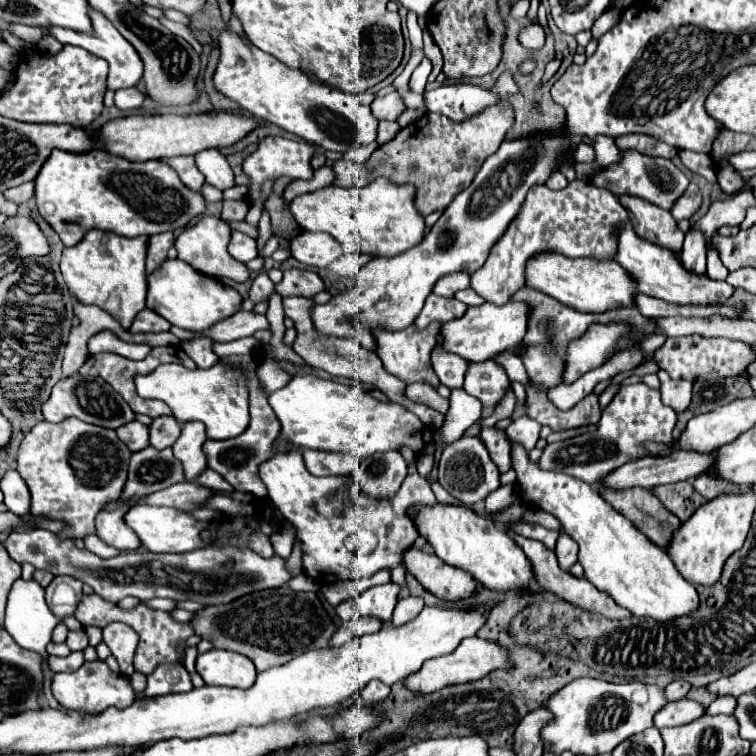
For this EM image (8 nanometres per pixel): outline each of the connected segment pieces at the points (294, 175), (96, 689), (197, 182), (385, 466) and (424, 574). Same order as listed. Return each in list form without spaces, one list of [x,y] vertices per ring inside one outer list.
[[[264,137],[258,145],[258,149],[254,153],[250,153],[244,163],[242,163],[242,171],[246,173],[250,185],[248,185],[248,199],[250,203],[256,203],[260,199],[262,187],[266,181],[276,183],[278,179],[304,179],[310,181],[314,177],[314,169],[310,165],[310,159],[316,151],[316,145],[306,143],[306,141],[292,141],[292,139],[284,139],[284,137]]]
[[[84,661],[78,671],[54,673],[52,695],[64,709],[82,709],[90,713],[100,713],[112,705],[126,707],[132,705],[136,699],[136,691],[132,687],[130,677],[112,671],[104,661]]]
[[[164,157],[164,159],[160,159],[160,161],[166,163],[166,165],[170,165],[170,167],[178,173],[180,181],[182,181],[188,189],[198,191],[198,189],[202,187],[204,175],[198,171],[198,167],[196,167],[196,163],[194,163],[194,157]]]
[[[376,453],[374,457],[360,461],[350,479],[366,495],[388,499],[402,485],[406,469],[406,461],[400,453]]]
[[[408,549],[404,553],[404,565],[428,593],[442,601],[464,601],[478,593],[476,581],[470,577],[470,573],[446,565],[436,555]]]

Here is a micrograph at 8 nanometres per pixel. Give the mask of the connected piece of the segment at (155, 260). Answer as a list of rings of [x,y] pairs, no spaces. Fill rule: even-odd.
[[[164,231],[164,233],[150,237],[148,259],[146,259],[146,275],[150,275],[156,267],[162,265],[162,261],[166,259],[166,253],[172,247],[172,243],[174,243],[174,231]]]

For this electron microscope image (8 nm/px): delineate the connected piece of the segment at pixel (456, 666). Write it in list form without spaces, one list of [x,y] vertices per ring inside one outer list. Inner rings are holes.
[[[468,637],[468,639],[462,639],[462,643],[452,653],[426,661],[426,665],[422,665],[422,669],[418,673],[412,673],[410,677],[406,677],[404,687],[408,691],[414,691],[414,693],[434,693],[434,691],[440,691],[446,685],[478,681],[484,675],[488,675],[490,671],[502,669],[502,667],[508,667],[508,665],[510,663],[508,663],[506,651],[500,645],[496,645],[492,641],[486,641],[486,639],[480,639],[480,637]]]

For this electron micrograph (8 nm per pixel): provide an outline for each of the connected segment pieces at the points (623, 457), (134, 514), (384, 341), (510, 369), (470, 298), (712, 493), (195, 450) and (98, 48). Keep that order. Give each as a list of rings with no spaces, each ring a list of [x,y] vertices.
[[[644,383],[626,385],[614,395],[610,405],[602,411],[594,439],[578,439],[578,447],[582,447],[582,453],[564,453],[564,445],[560,445],[560,441],[548,443],[542,451],[542,457],[538,459],[538,467],[544,471],[566,473],[570,477],[594,485],[600,477],[604,477],[618,465],[624,465],[624,461],[646,457],[646,451],[642,447],[644,441],[672,443],[674,423],[676,411],[660,401],[660,393],[656,389],[650,389]]]
[[[136,505],[124,515],[124,523],[138,535],[140,543],[150,553],[186,553],[186,551],[194,551],[194,549],[204,547],[204,543],[200,539],[200,531],[206,527],[206,523],[196,521],[178,509]]]
[[[412,325],[402,329],[402,331],[382,331],[378,329],[378,333],[372,333],[376,337],[376,355],[382,359],[384,367],[398,379],[402,379],[404,383],[428,383],[432,387],[438,387],[440,381],[430,365],[430,349],[434,349],[434,333],[438,331],[438,325],[430,325],[430,329],[424,331],[416,331]]]
[[[506,351],[500,353],[500,355],[496,355],[494,359],[496,359],[498,363],[502,363],[502,367],[506,369],[510,381],[518,381],[518,383],[522,383],[524,387],[532,385],[532,383],[530,383],[530,377],[528,377],[528,373],[526,373],[526,369],[524,369],[522,359],[518,359],[518,357],[510,357],[510,353],[506,353]]]
[[[462,289],[462,291],[456,291],[454,293],[454,297],[458,299],[458,301],[462,301],[462,303],[466,303],[466,305],[482,305],[484,303],[484,299],[474,291],[474,289]]]
[[[712,473],[698,475],[698,479],[694,479],[694,489],[696,489],[706,501],[710,501],[710,499],[722,495],[722,493],[732,495],[732,493],[742,493],[742,491],[744,491],[744,489],[738,487],[738,485],[730,485],[730,483],[726,483],[726,481],[718,481]]]
[[[190,421],[182,425],[182,435],[172,445],[174,457],[178,457],[184,465],[186,479],[196,479],[196,475],[206,469],[206,457],[202,453],[202,443],[206,441],[204,425],[198,421]]]
[[[90,9],[90,17],[94,21],[94,33],[92,35],[86,35],[86,33],[70,33],[68,29],[50,29],[50,33],[60,41],[60,43],[70,43],[70,45],[78,45],[90,53],[94,53],[96,57],[104,57],[110,65],[110,71],[108,71],[108,89],[116,91],[116,89],[122,89],[122,87],[136,87],[142,79],[142,73],[144,73],[144,63],[140,59],[140,55],[136,53],[136,49],[132,47],[132,43],[128,43],[120,33],[118,29],[114,29],[114,25],[110,25],[110,21],[106,21],[106,17],[102,17],[102,13]]]

